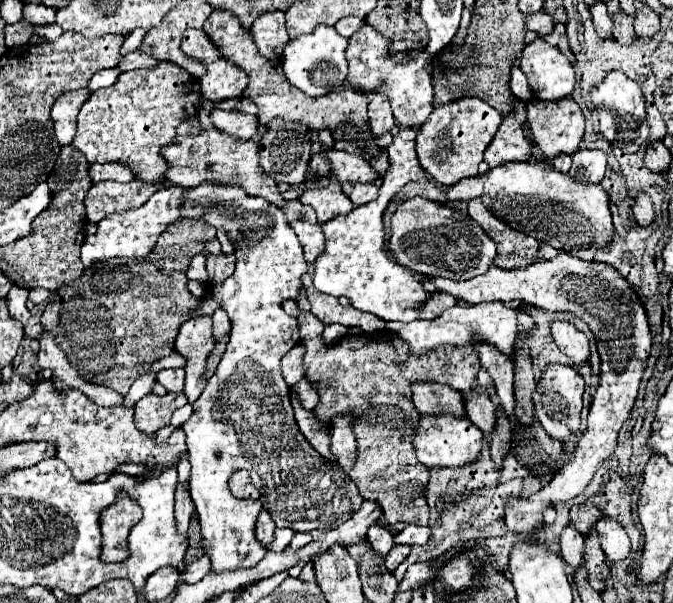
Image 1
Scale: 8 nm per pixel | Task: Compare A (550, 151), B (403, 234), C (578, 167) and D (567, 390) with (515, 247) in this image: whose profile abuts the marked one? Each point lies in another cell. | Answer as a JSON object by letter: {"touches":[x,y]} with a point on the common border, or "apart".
{"A":"apart","B":{"touches":[484,232]},"C":"apart","D":"apart"}

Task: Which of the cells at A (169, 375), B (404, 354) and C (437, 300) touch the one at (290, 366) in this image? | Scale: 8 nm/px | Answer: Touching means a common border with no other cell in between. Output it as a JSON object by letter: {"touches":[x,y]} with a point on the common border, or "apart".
{"A":"apart","B":{"touches":[303,358]},"C":"apart"}

